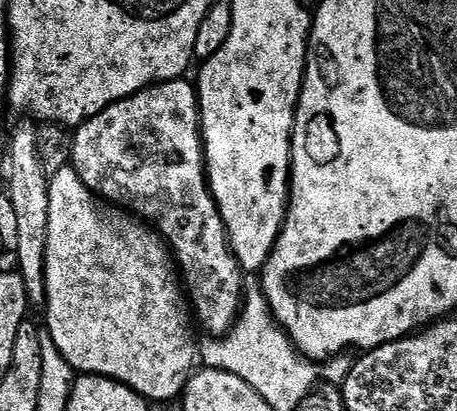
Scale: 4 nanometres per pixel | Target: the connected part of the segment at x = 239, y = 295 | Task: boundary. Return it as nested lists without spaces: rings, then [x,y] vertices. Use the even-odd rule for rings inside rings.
[[[180,77],[170,79],[168,83],[146,87],[144,91],[117,101],[92,119],[80,123],[74,132],[70,166],[100,199],[130,211],[158,230],[181,272],[181,283],[198,326],[203,326],[208,336],[218,337],[227,334],[239,317],[245,298],[245,275],[231,251],[223,218],[215,204],[211,184],[207,182],[207,157],[203,154],[203,133],[199,121],[199,96],[196,84],[187,81]]]

